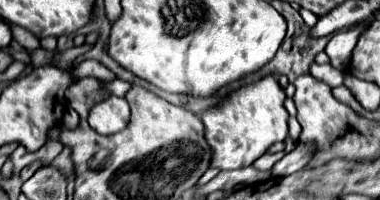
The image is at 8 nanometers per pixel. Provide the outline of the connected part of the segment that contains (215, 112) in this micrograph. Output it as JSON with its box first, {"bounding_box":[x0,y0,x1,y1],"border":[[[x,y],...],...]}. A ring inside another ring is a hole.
{"bounding_box":[202,75,286,169],"border":[[[264,75],[260,81],[242,85],[220,99],[216,107],[202,111],[202,123],[206,127],[206,141],[212,147],[212,163],[216,169],[240,169],[252,165],[272,143],[284,141],[286,119],[284,91],[274,75]]]}

